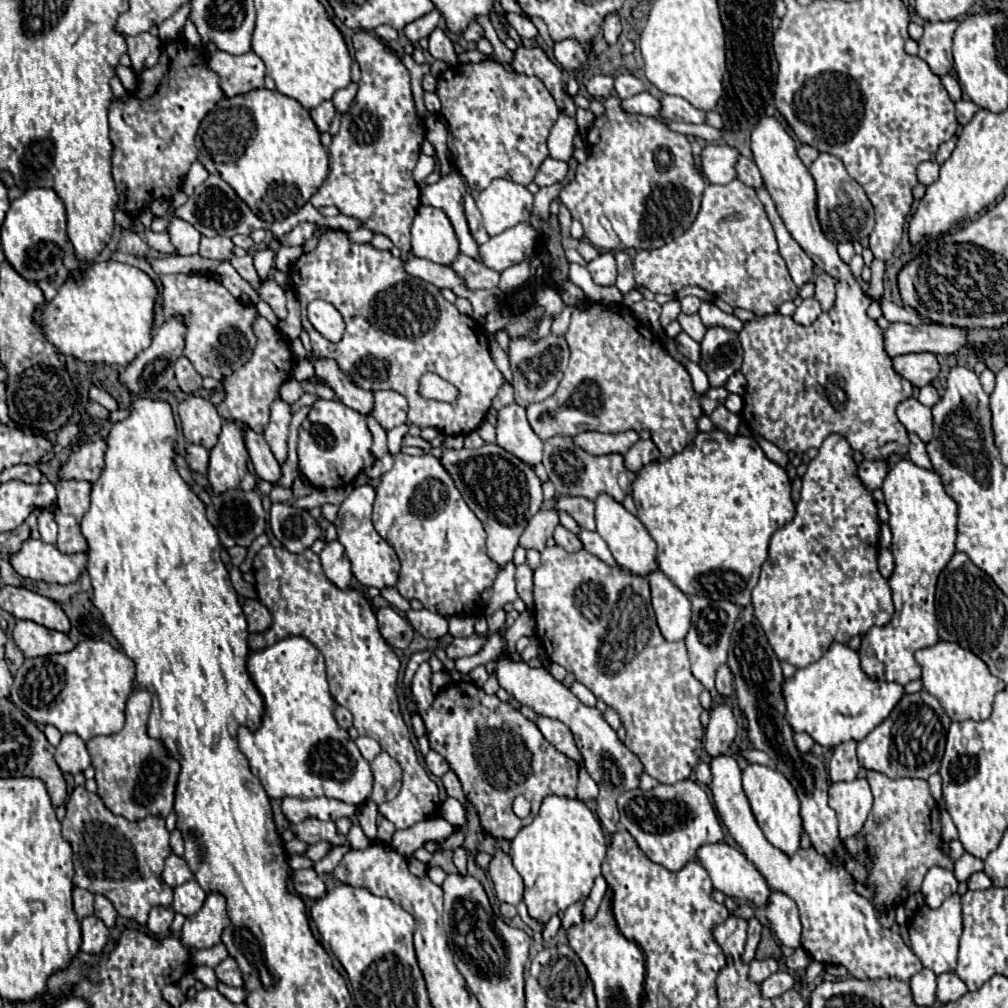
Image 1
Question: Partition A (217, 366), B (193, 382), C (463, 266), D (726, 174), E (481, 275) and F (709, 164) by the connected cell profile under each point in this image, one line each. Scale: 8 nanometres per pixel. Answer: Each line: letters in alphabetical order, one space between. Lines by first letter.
A
B
C E
D F

